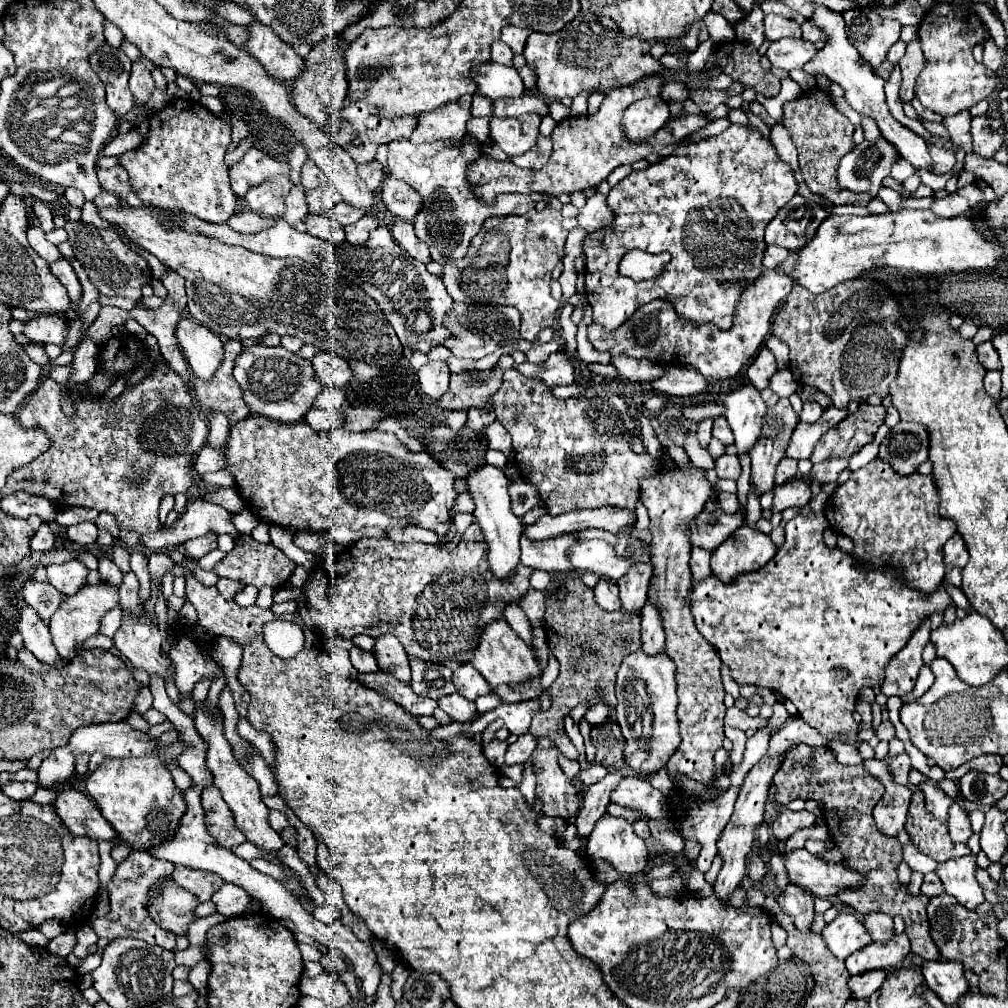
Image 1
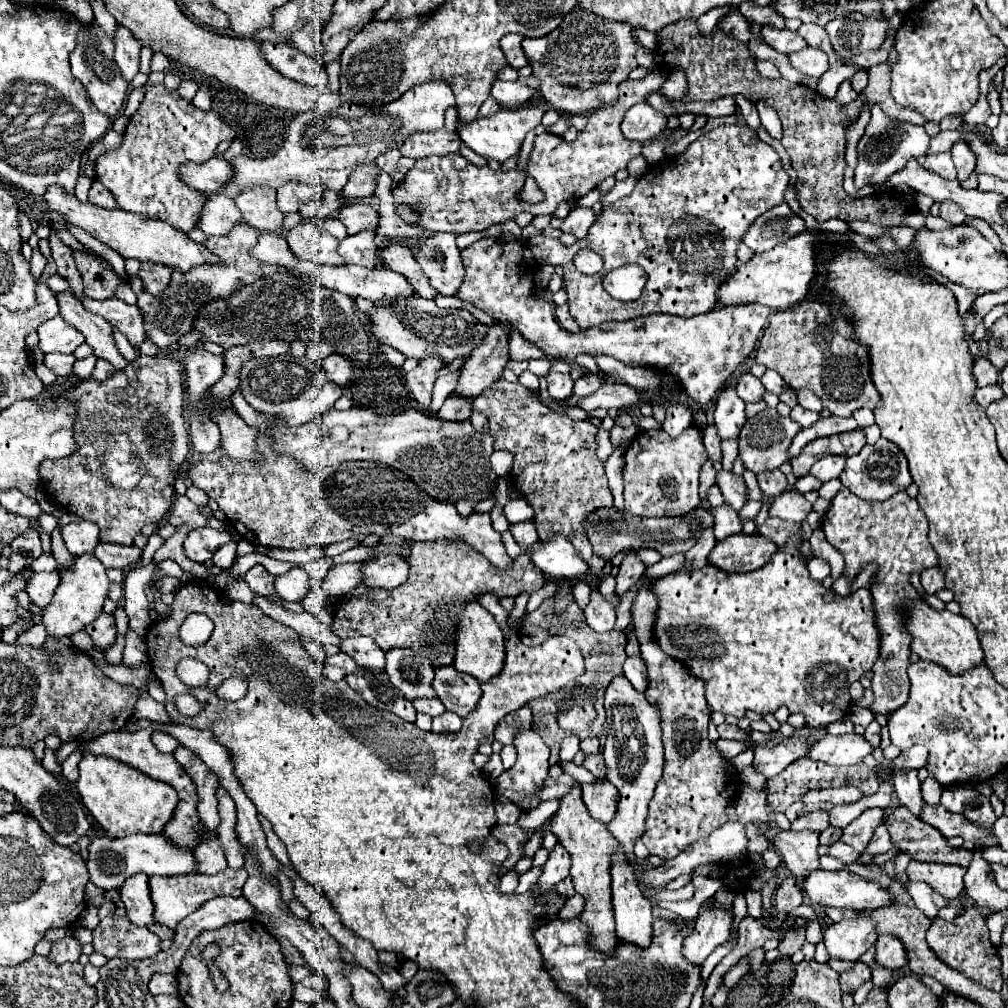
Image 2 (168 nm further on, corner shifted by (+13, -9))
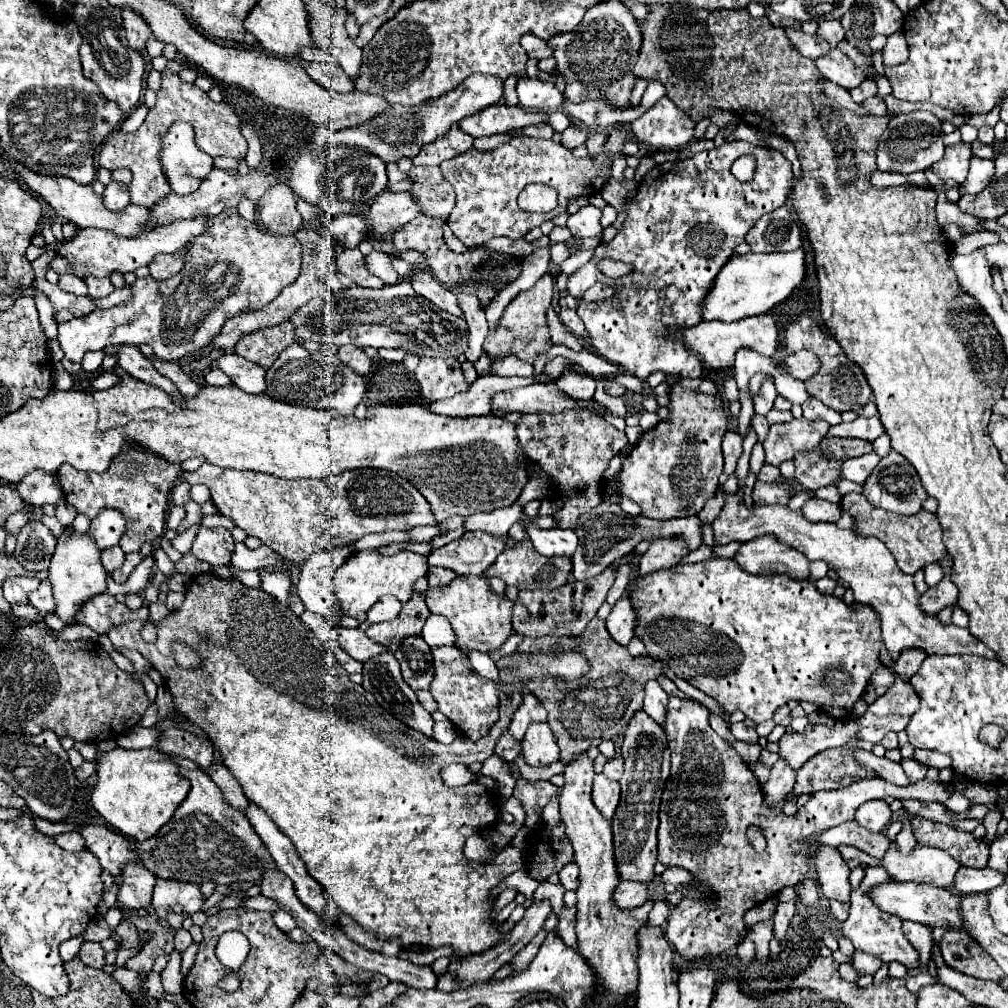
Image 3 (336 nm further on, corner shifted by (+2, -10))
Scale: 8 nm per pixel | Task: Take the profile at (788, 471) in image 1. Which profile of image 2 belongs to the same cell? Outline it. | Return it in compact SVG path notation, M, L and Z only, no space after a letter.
M774 470L772 474L762 474L762 478L758 478L758 484L768 498L774 498L788 488L786 476L780 470Z

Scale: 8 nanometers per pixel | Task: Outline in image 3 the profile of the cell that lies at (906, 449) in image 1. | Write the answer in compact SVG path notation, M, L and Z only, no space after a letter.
M891 451L887 457L881 459L881 463L873 469L873 475L865 481L863 489L865 497L869 499L869 503L873 503L873 507L881 507L899 515L915 515L917 511L921 511L921 503L927 499L927 493L919 481L919 475L915 473L915 467L897 451Z

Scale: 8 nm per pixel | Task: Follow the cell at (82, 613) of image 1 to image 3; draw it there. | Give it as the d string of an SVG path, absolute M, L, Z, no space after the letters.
M65 527L65 531L61 535L57 535L55 553L53 553L51 565L49 565L49 581L53 585L53 595L55 595L55 603L57 603L55 613L63 621L75 619L77 607L81 607L81 603L85 603L93 595L105 593L107 573L101 567L99 555L101 555L101 551L97 549L97 545L89 533L75 533L73 527Z

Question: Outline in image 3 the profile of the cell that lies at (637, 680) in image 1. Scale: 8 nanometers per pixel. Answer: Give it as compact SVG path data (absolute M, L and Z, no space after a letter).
M643 711L637 713L637 717L631 719L621 755L625 759L625 773L621 777L621 801L617 805L617 811L613 815L613 849L615 849L615 865L617 865L617 875L623 881L637 881L637 883L651 883L655 879L655 863L657 863L657 825L659 825L659 801L661 801L661 791L665 785L665 779L669 777L669 747L667 747L667 737L657 723L651 723Z

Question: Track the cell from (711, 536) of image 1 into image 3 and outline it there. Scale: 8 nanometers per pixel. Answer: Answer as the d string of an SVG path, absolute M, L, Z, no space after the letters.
M609 501L599 503L593 511L587 511L581 515L575 533L579 537L577 551L573 553L573 577L575 579L587 579L595 577L597 573L605 571L605 567L615 565L615 561L627 557L635 545L643 539L653 541L657 537L669 537L669 535L685 535L689 539L689 547L697 549L703 539L701 539L701 519L699 517L683 517L683 519L671 519L671 521L653 521L647 517L631 517L619 505L613 505Z

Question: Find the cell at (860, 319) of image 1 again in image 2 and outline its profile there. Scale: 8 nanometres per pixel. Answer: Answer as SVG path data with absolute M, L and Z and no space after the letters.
M800 302L796 308L780 310L764 330L756 362L776 370L792 390L812 390L830 414L852 416L858 408L874 408L880 394L870 374L870 348L854 338L854 324L830 302Z

